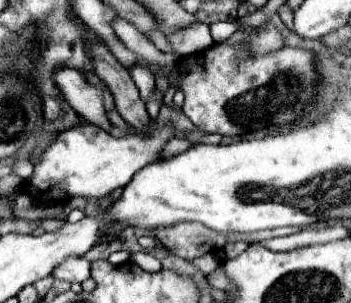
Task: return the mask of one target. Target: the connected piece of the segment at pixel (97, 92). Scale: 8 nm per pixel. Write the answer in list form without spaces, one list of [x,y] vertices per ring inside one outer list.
[[[61,69],[61,71],[55,71],[55,81],[57,81],[57,87],[61,89],[63,97],[69,101],[69,105],[73,109],[77,109],[77,113],[105,129],[105,131],[111,131],[111,121],[105,113],[105,107],[103,107],[103,89],[99,85],[93,85],[87,81],[87,77],[83,77],[81,71],[77,69]]]

